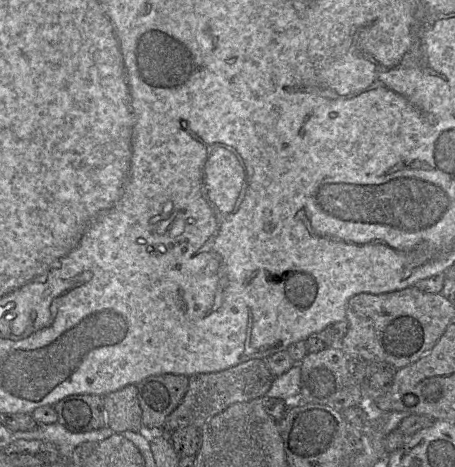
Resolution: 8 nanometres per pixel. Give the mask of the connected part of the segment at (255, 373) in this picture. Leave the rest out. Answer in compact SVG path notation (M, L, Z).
M263 359L249 360L220 372L193 375L189 377L188 391L183 400L167 417L161 430L168 436L184 427L202 428L208 420L233 404L265 397L274 378Z

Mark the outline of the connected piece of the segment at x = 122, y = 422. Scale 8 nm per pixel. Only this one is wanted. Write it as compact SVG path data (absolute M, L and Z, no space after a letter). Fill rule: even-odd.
M128 385L103 397L107 415L107 426L114 433L144 431L137 385Z

